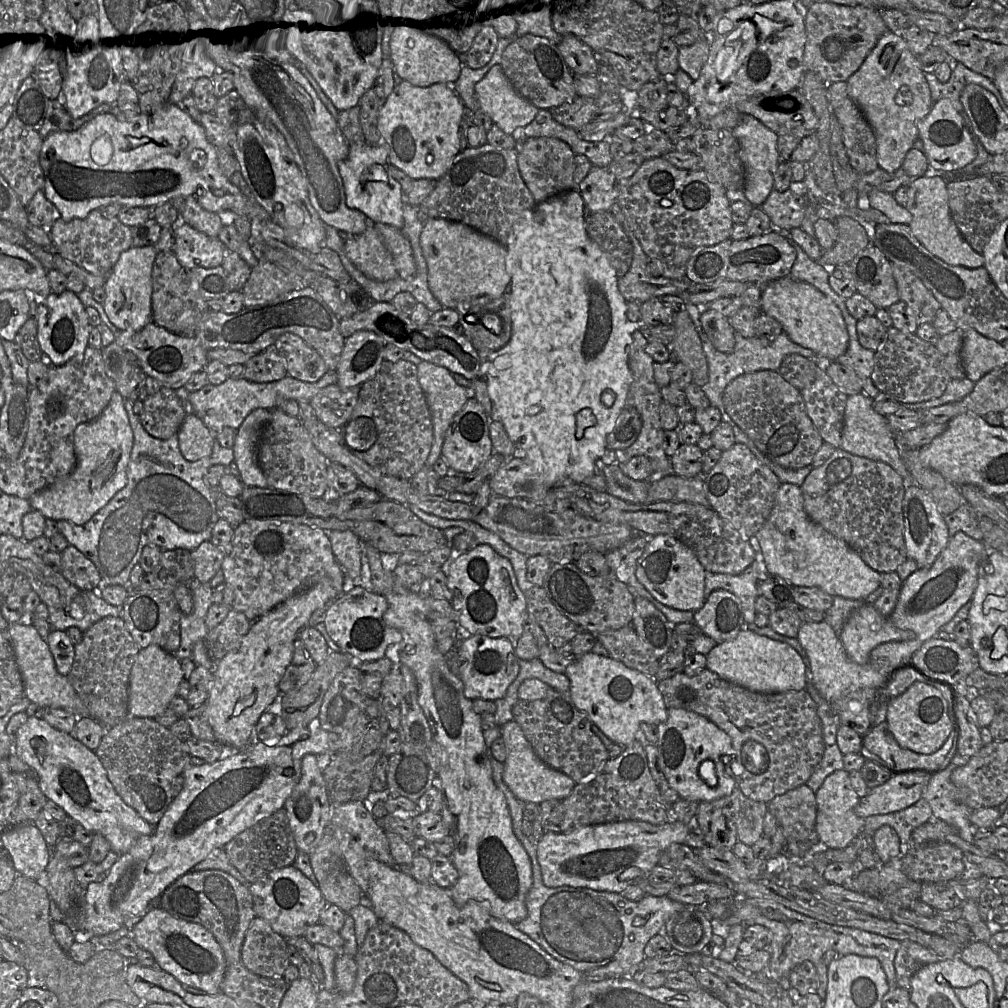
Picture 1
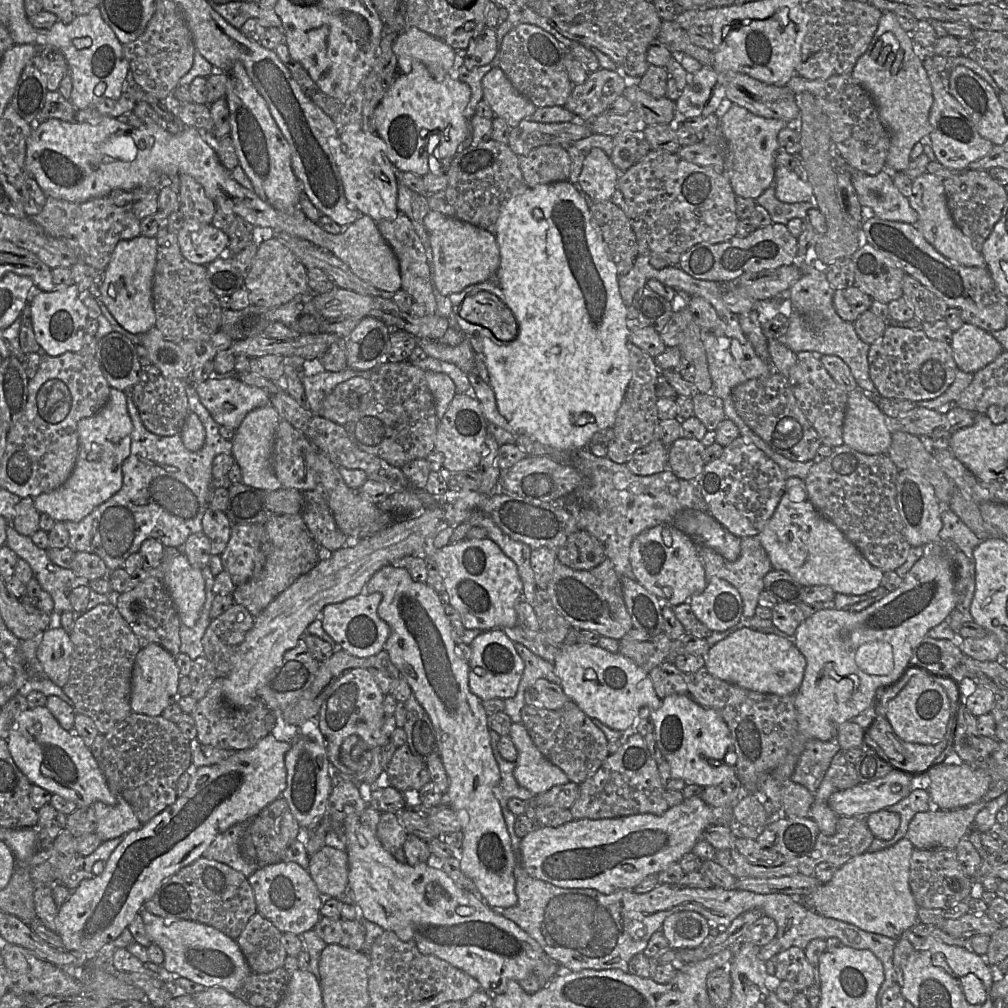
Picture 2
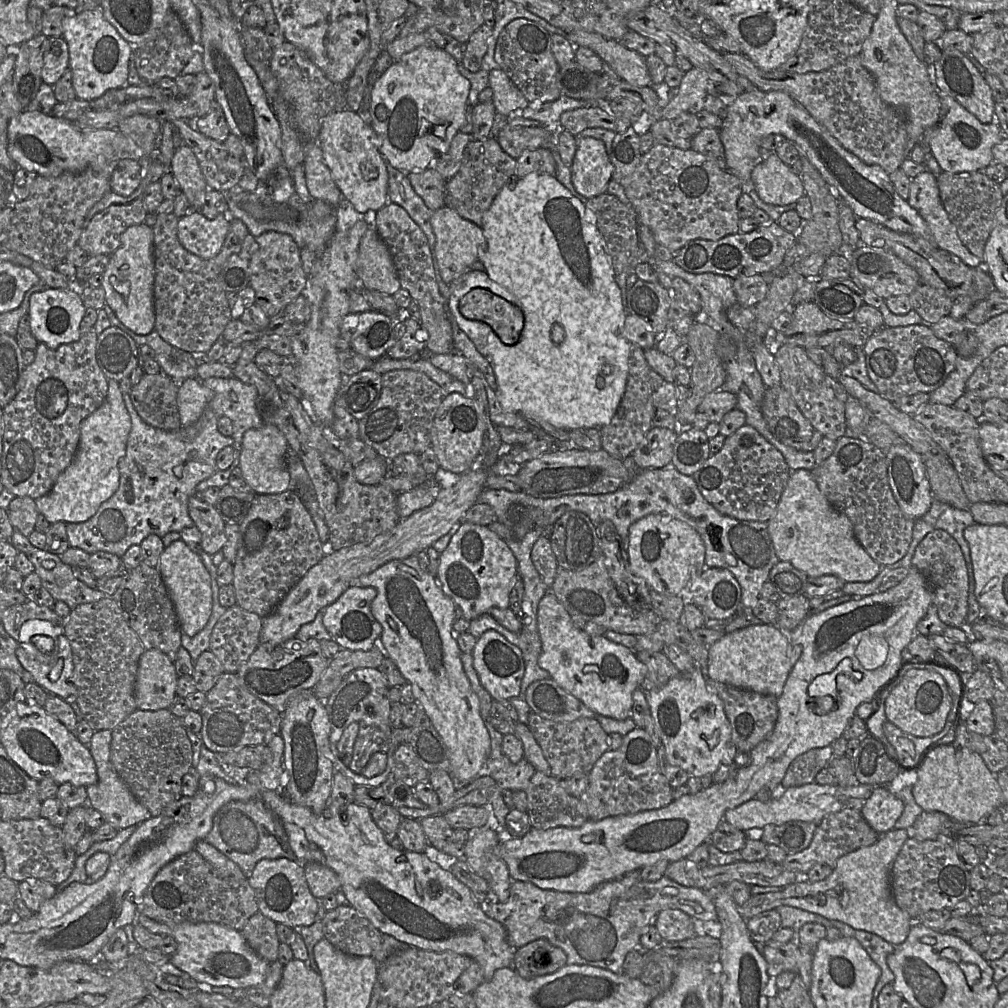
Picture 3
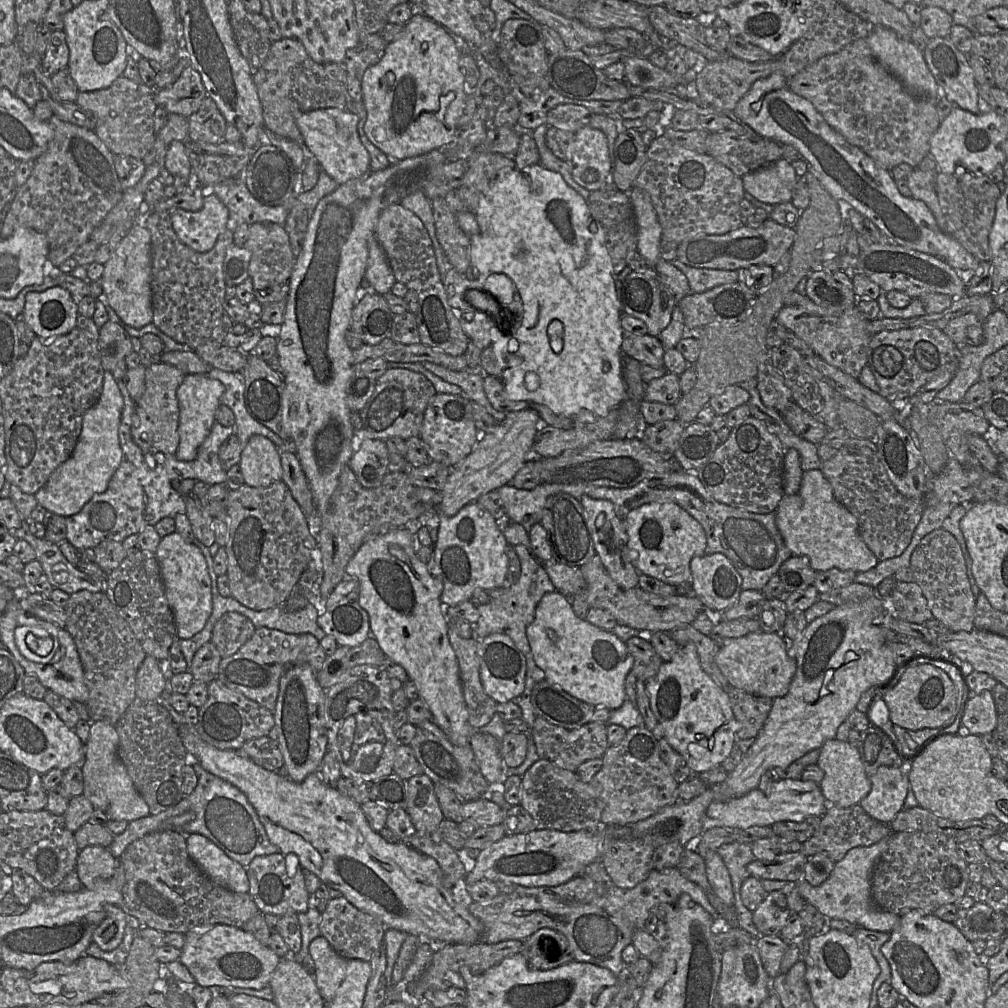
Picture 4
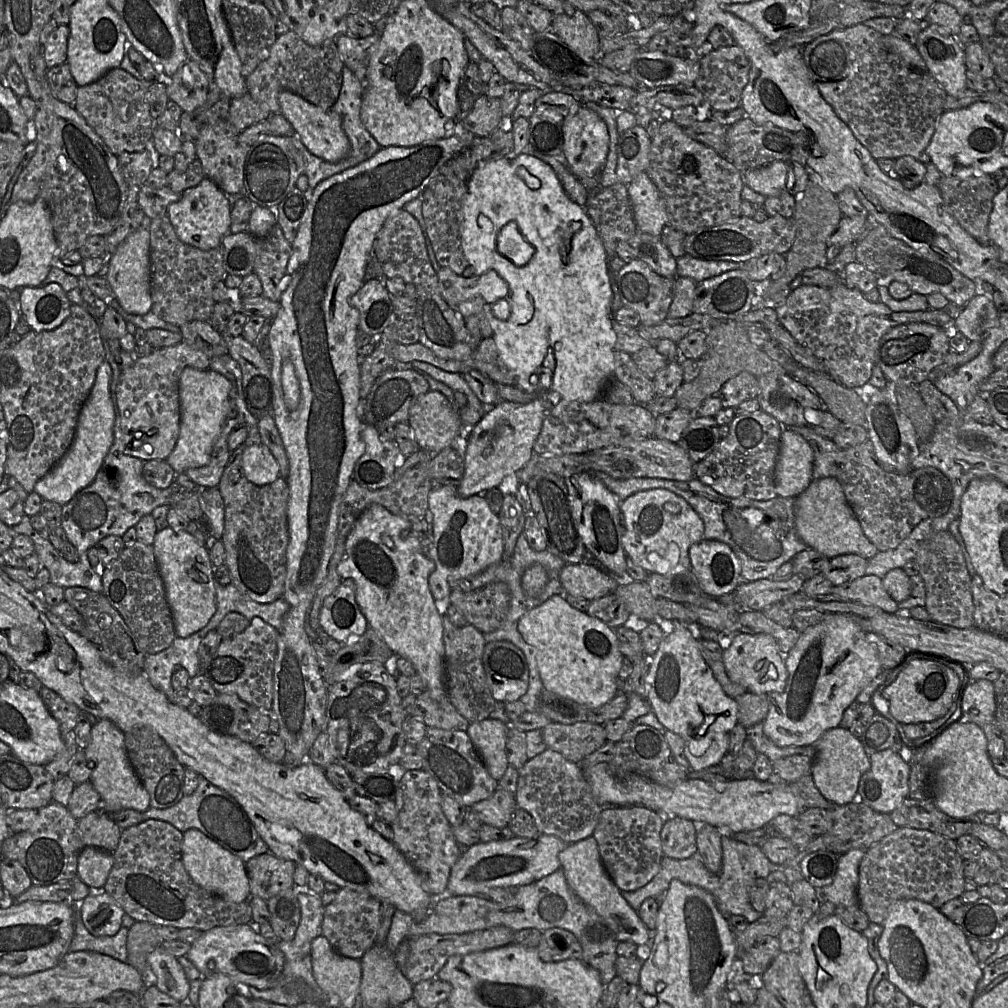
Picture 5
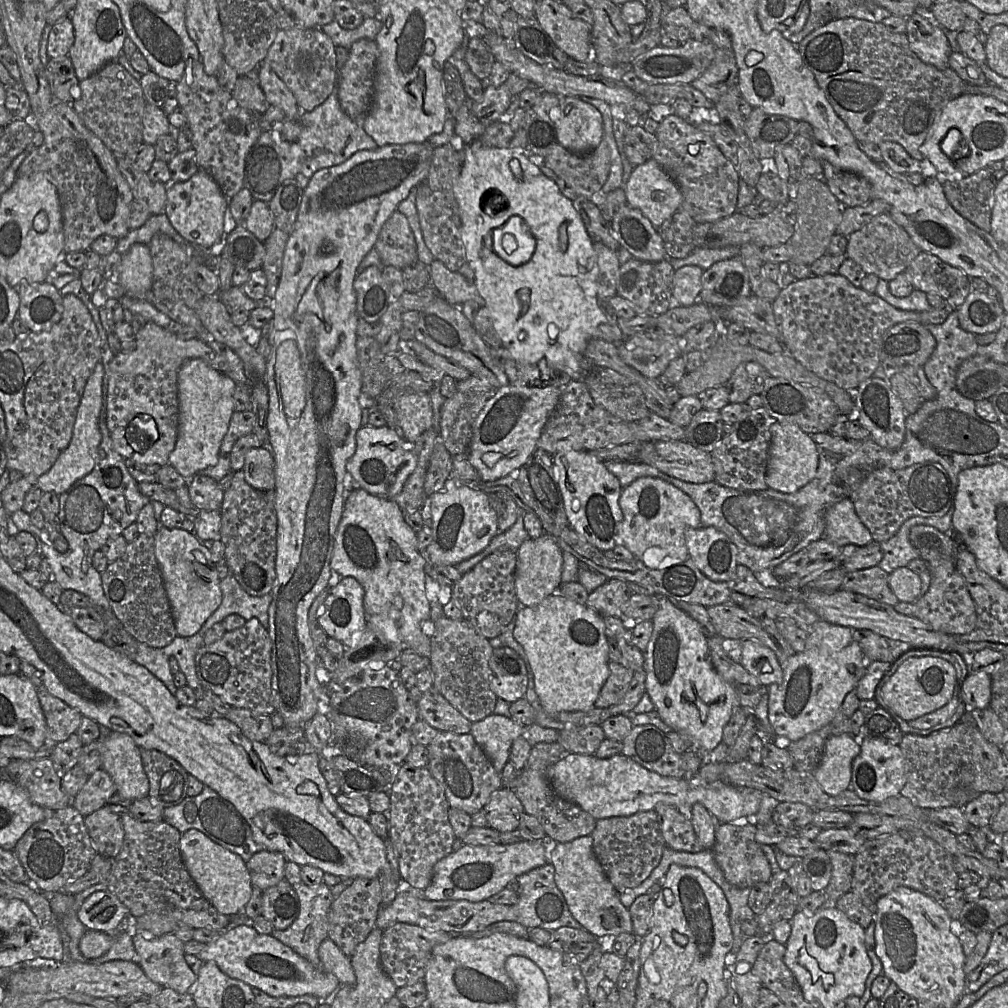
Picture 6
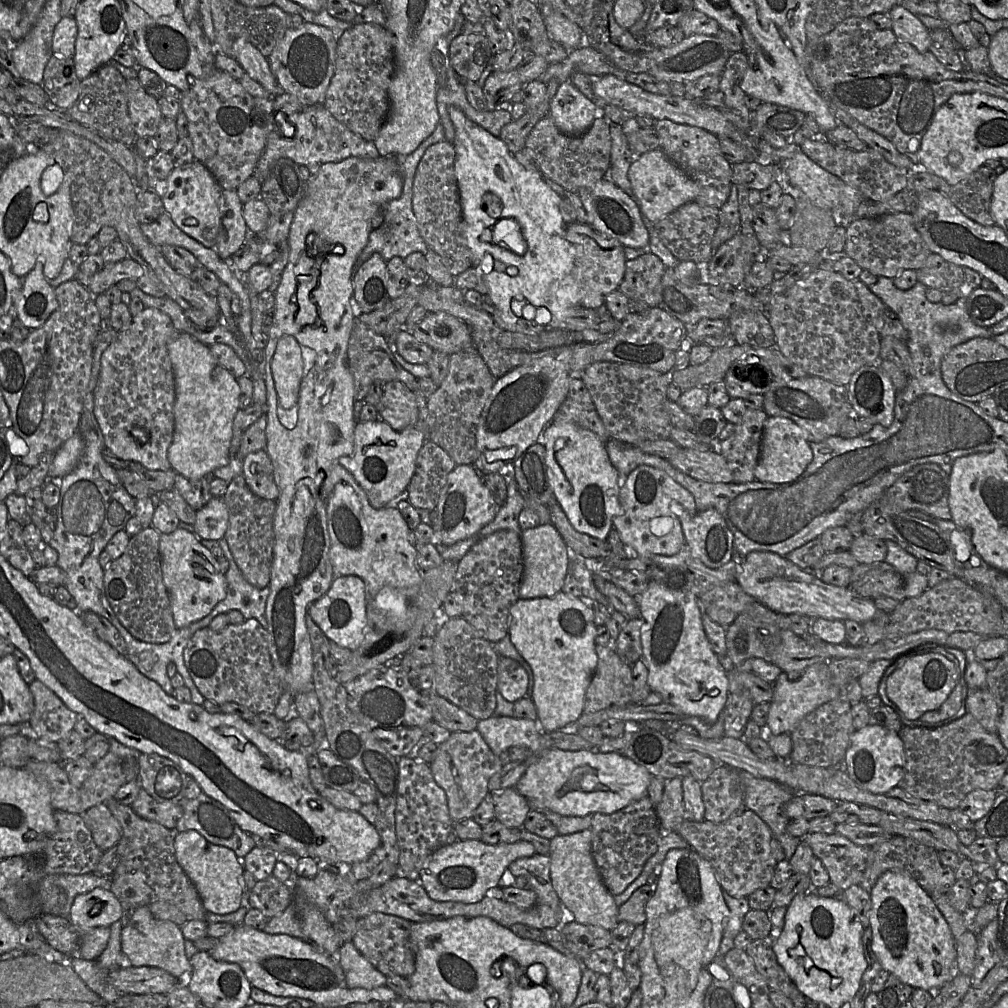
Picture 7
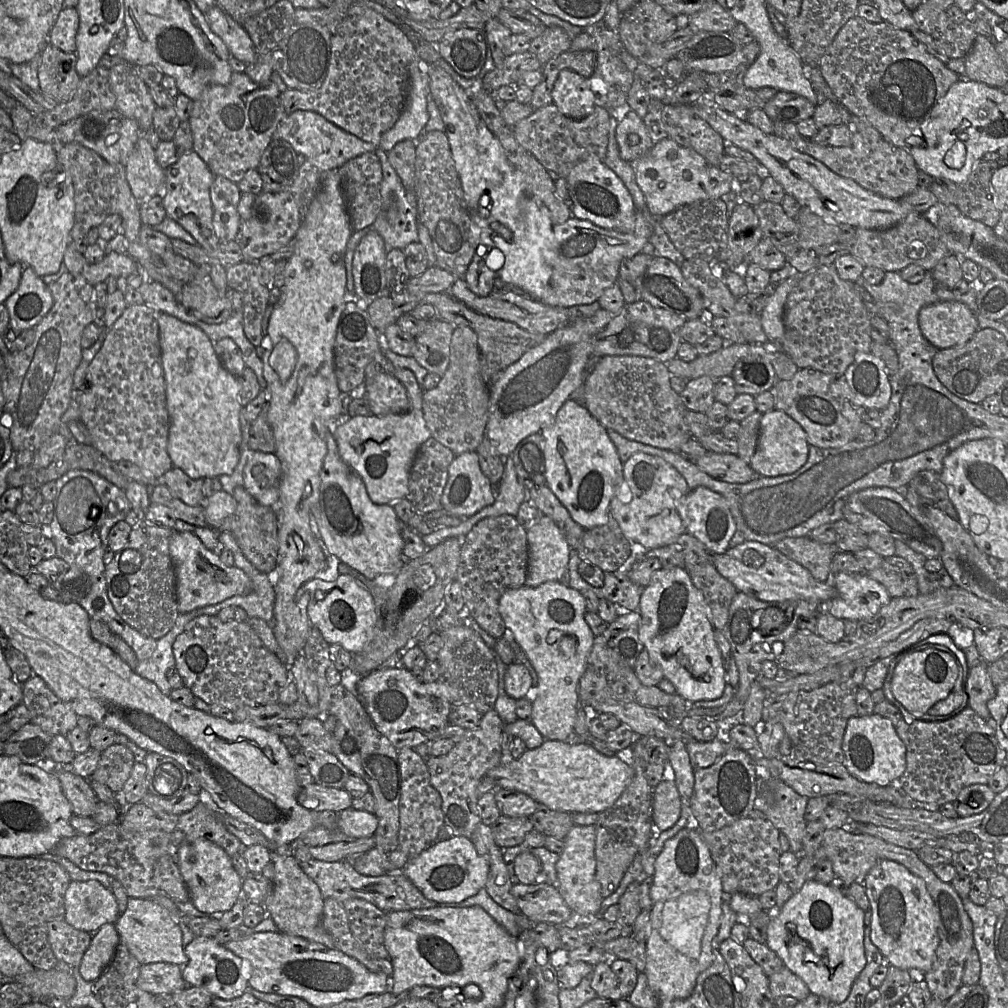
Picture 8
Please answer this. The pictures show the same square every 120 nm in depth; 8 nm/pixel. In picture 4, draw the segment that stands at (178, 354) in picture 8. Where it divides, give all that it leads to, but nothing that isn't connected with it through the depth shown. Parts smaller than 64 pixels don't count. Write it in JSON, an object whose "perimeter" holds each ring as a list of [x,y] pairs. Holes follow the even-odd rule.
{"perimeter":[[[185,374],[185,377],[177,389],[179,404],[179,444],[175,456],[180,461],[192,461],[203,441],[206,439],[213,423],[215,413],[219,407],[220,397],[225,391],[223,383],[203,374]]]}

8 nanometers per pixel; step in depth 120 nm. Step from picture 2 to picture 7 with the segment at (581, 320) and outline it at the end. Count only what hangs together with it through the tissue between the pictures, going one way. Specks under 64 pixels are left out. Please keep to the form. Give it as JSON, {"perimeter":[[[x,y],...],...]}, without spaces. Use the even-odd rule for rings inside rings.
{"perimeter":[[[451,105],[448,107],[448,113],[450,119],[453,123],[455,130],[455,137],[453,140],[453,146],[455,148],[455,163],[454,163],[454,172],[458,184],[460,202],[462,206],[462,214],[465,221],[465,236],[467,240],[467,245],[473,255],[473,266],[477,272],[477,278],[482,278],[485,285],[488,289],[488,296],[490,299],[490,303],[495,307],[502,321],[507,325],[507,329],[512,332],[520,332],[526,335],[539,334],[543,331],[556,329],[559,327],[560,323],[564,321],[566,318],[571,316],[572,310],[576,307],[581,307],[580,302],[585,295],[585,288],[581,287],[581,283],[576,277],[576,258],[575,258],[575,249],[573,245],[566,239],[566,226],[563,221],[562,215],[560,213],[559,205],[561,202],[561,196],[556,193],[547,183],[543,180],[542,173],[539,171],[529,171],[522,164],[520,164],[514,154],[512,154],[507,145],[499,138],[492,135],[490,132],[486,131],[484,128],[480,127],[473,121],[471,121],[459,108]],[[503,218],[513,218],[517,220],[521,227],[522,234],[527,242],[527,251],[524,255],[517,255],[510,251],[509,249],[494,244],[492,242],[484,242],[481,240],[481,237],[485,230],[491,230],[492,227]],[[515,297],[518,300],[526,300],[530,305],[534,307],[545,307],[551,312],[551,320],[546,325],[536,325],[534,320],[527,320],[523,316],[517,316],[511,310],[511,300]]]}

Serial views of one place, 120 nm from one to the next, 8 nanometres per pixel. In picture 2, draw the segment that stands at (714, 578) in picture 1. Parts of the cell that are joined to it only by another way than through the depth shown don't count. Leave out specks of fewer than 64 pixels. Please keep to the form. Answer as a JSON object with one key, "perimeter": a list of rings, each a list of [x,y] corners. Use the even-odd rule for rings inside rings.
{"perimeter":[[[759,536],[741,538],[741,555],[734,562],[726,560],[722,555],[704,545],[698,545],[698,551],[704,563],[707,583],[713,577],[728,581],[739,591],[742,597],[744,617],[755,616],[756,608],[759,606],[759,596],[764,590],[764,577],[773,569]]]}

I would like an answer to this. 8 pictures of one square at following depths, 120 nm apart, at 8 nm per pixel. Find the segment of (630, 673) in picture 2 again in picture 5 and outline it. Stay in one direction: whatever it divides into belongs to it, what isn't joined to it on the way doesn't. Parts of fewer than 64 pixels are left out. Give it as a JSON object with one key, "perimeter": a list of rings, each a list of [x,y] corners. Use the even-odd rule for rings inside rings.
{"perimeter":[[[562,594],[549,597],[524,614],[518,621],[518,631],[535,651],[544,689],[590,708],[603,706],[619,693],[618,675],[623,664],[623,654],[619,650],[615,629],[611,629],[600,619],[573,608]]]}

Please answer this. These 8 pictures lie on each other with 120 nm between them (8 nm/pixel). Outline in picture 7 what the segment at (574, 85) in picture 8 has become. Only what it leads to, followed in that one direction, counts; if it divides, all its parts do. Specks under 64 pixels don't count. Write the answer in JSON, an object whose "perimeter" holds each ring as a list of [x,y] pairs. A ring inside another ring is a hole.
{"perimeter":[[[562,82],[550,103],[550,116],[557,128],[571,136],[583,134],[595,120],[597,106],[571,82]]]}

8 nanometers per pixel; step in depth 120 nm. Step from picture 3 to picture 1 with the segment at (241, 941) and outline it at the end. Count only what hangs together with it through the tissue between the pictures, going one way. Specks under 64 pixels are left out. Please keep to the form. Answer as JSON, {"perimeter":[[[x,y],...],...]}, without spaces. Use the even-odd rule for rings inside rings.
{"perimeter":[[[147,907],[144,912],[145,914],[141,917],[141,920],[129,934],[138,946],[141,949],[149,951],[153,955],[156,965],[174,976],[182,986],[186,985],[199,988],[208,994],[220,993],[226,960],[223,950],[213,934],[202,925],[176,918],[160,907],[150,909]]]}

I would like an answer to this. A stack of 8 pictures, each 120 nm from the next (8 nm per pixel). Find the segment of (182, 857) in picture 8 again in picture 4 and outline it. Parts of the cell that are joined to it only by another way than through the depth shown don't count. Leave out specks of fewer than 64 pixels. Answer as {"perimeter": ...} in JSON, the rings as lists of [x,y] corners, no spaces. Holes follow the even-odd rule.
{"perimeter":[[[202,834],[186,835],[187,852],[202,872],[215,883],[236,893],[249,893],[247,869],[227,856]]]}

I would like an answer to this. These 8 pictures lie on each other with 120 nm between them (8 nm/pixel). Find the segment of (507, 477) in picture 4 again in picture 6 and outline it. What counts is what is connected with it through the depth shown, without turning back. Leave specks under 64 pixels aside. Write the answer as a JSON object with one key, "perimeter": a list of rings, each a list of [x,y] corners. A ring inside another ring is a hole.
{"perimeter":[[[508,384],[497,389],[476,418],[467,459],[485,481],[508,476],[537,449],[541,432],[561,397],[562,387]]]}

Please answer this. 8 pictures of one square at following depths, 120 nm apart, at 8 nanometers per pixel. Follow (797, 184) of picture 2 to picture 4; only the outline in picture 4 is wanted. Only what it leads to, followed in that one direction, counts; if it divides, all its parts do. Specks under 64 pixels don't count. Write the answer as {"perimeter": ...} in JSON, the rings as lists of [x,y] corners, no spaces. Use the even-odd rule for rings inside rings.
{"perimeter":[[[784,158],[747,173],[741,178],[746,192],[771,205],[792,201],[798,180],[796,170]]]}

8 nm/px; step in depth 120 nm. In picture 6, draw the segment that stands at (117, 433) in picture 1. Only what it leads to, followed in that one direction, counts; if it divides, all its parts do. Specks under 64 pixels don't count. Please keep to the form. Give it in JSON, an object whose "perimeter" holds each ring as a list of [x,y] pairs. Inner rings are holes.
{"perimeter":[[[98,362],[84,388],[84,392],[77,409],[77,417],[69,445],[57,458],[54,465],[37,480],[36,486],[42,492],[54,492],[57,495],[60,495],[74,482],[83,478],[92,471],[95,465],[96,453],[102,439],[99,428],[99,417],[102,406],[103,376],[103,364],[102,362]]]}

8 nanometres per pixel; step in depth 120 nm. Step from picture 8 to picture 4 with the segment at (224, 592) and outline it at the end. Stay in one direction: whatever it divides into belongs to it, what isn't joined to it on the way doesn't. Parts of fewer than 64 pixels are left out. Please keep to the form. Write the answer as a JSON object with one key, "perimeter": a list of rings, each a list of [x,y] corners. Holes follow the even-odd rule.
{"perimeter":[[[177,532],[161,538],[155,557],[159,565],[165,596],[173,613],[177,637],[189,639],[200,632],[212,612],[211,579],[201,550]]]}

